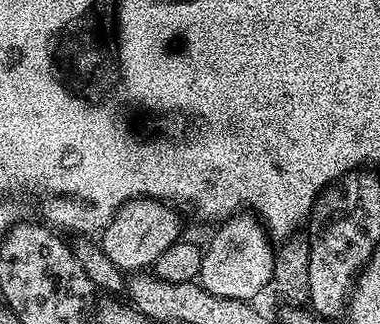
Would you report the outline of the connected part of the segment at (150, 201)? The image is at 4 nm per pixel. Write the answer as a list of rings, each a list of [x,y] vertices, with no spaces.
[[[130,198],[101,231],[101,245],[105,256],[109,256],[109,260],[124,272],[143,272],[154,267],[157,256],[161,256],[161,252],[165,252],[169,244],[180,241],[182,234],[179,233],[183,230],[183,222],[175,210],[178,209],[174,205],[157,198]]]

